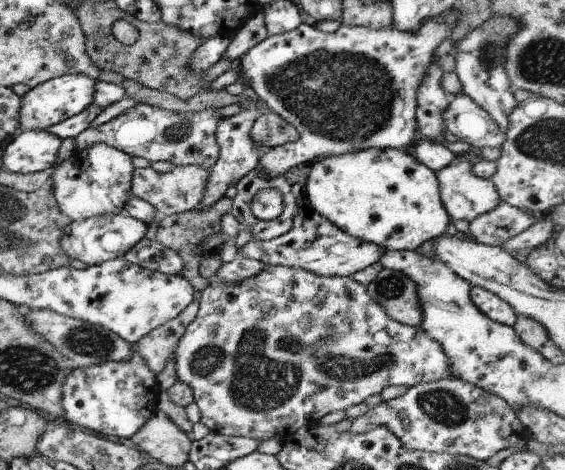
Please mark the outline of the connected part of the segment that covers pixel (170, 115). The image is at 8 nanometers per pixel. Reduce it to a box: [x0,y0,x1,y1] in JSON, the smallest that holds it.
[74,102,221,171]

